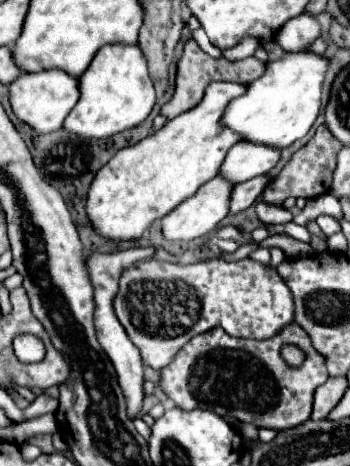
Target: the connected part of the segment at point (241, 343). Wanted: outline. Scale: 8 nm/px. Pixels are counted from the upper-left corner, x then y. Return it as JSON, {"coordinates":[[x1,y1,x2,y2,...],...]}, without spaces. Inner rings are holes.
{"coordinates":[[292,322,268,340,232,338,222,328,198,334,160,370,160,388,178,408,210,410,218,416,254,424,256,428,280,432,296,428,310,418,314,390,324,384,326,378,326,360,312,348,306,332],[284,344,298,346,306,352,306,360,300,366,286,364,280,356]]}

